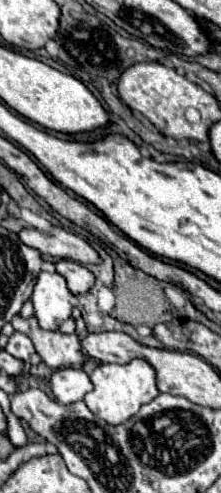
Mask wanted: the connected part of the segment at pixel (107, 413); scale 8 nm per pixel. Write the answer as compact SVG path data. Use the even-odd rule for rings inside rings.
M131 359L125 365L113 365L113 363L101 363L91 373L91 383L95 385L93 391L85 395L87 407L101 417L103 421L111 425L125 423L129 417L133 417L145 403L153 401L159 395L157 389L157 373L145 359Z

